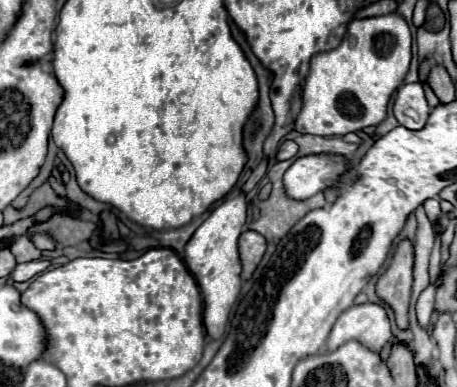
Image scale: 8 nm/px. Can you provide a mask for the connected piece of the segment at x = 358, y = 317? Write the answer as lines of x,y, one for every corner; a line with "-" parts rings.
363,303
353,305
339,315
327,339
327,349
335,351
343,343
355,339
373,351
381,351
391,337
393,331
387,311
377,303

